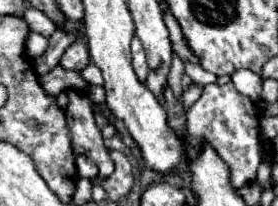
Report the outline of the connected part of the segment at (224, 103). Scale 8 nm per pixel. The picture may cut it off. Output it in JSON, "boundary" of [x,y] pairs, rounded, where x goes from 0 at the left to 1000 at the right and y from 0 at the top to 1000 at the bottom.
{"boundary":[[[730,437],[723,476],[673,534],[673,631],[687,699],[709,718],[723,689],[752,689],[824,796],[831,893],[845,913],[867,913],[924,864],[924,816],[939,796],[932,573],[939,553],[924,544],[917,505],[853,437]]]}

